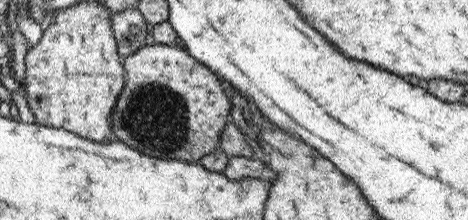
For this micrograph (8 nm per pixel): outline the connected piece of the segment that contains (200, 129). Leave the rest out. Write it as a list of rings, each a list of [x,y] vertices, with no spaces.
[[[146,44],[122,59],[125,86],[111,114],[115,140],[146,156],[190,163],[220,150],[231,101],[216,74],[176,44]]]

